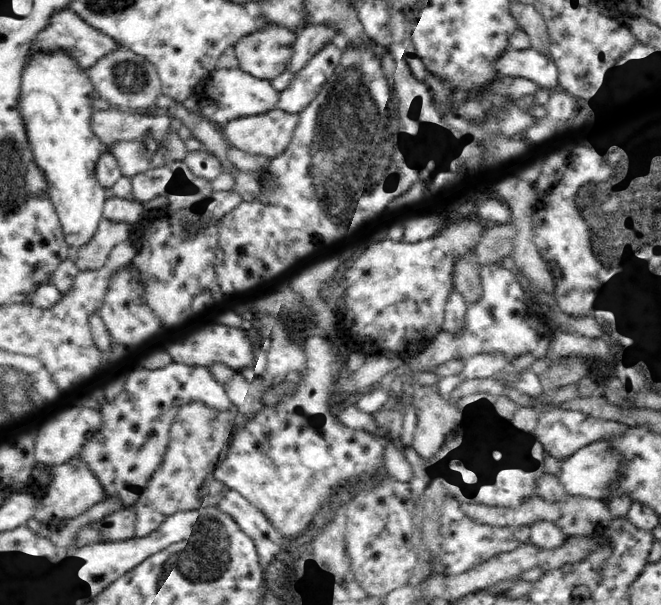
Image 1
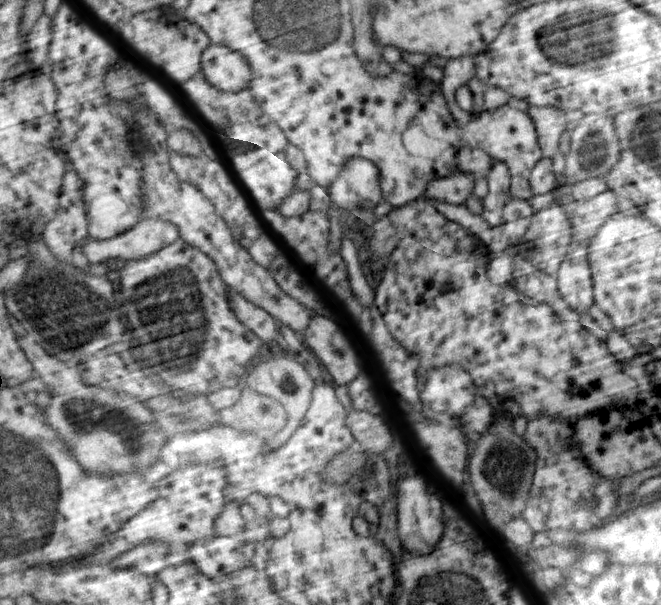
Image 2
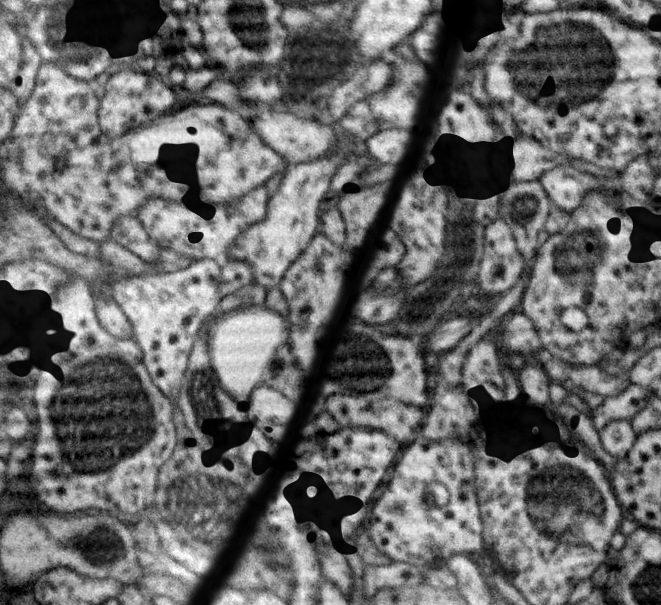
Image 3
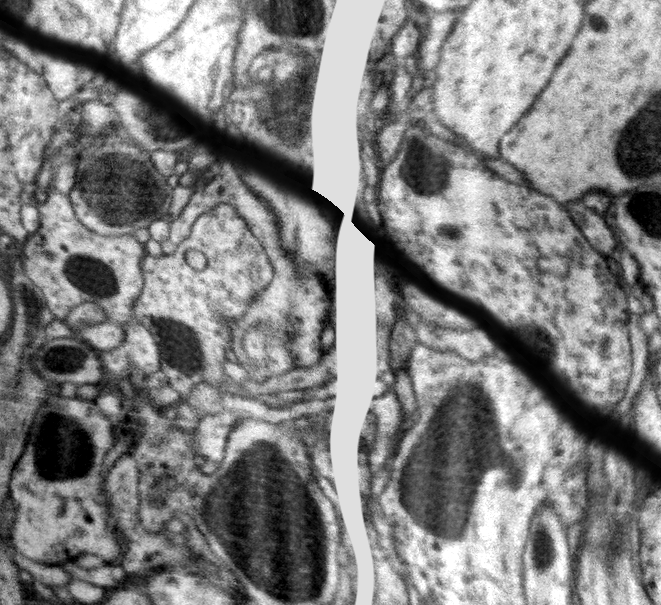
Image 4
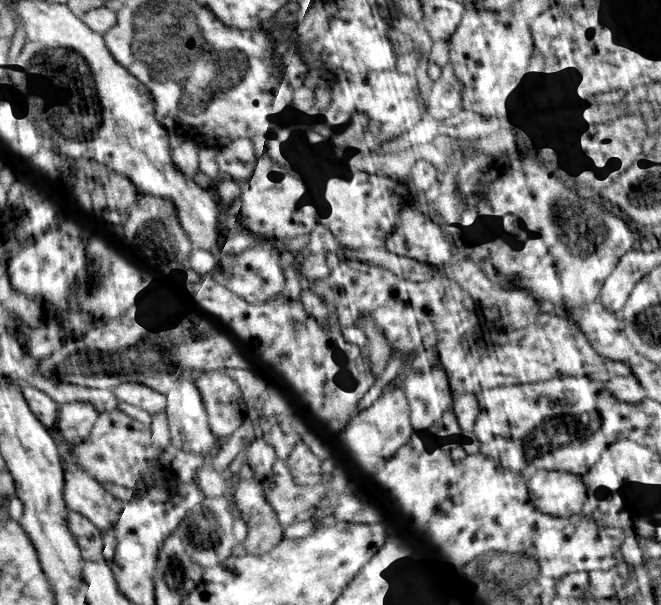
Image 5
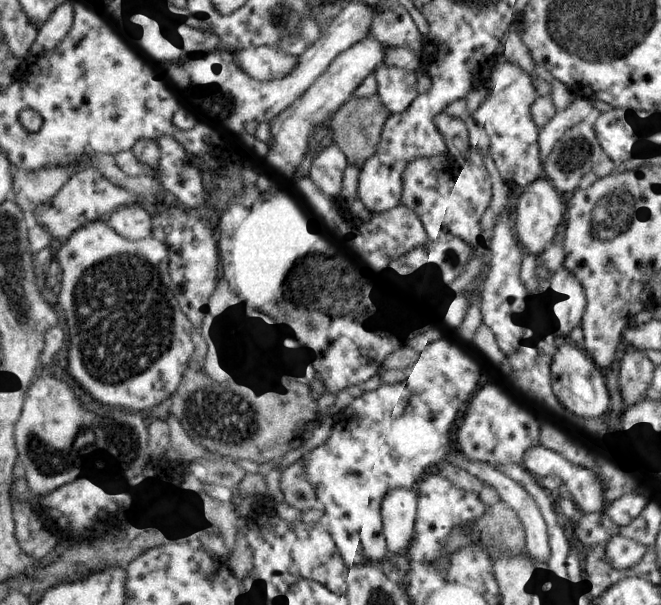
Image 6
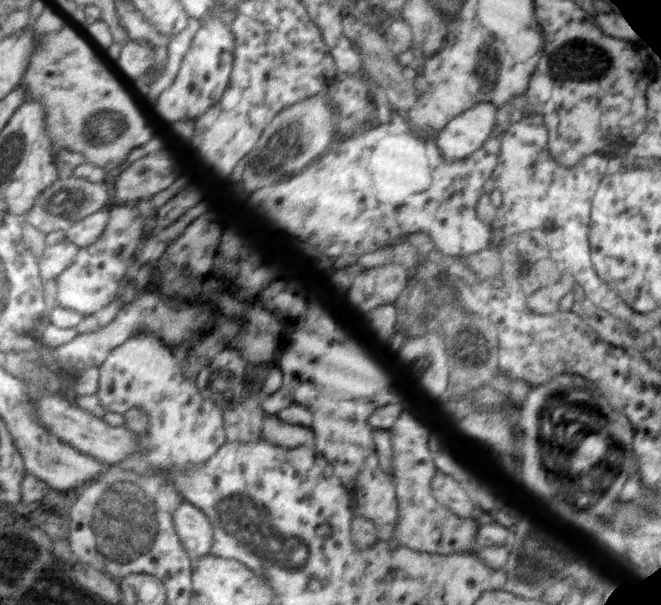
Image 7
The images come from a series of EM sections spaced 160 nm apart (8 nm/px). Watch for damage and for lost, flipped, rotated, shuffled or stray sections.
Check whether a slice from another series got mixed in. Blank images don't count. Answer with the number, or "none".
4

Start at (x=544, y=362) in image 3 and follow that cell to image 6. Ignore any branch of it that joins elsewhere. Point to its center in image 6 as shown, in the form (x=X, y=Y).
(x=652, y=335)

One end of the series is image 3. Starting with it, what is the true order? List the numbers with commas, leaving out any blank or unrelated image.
3, 6, 7, 2, 5, 1

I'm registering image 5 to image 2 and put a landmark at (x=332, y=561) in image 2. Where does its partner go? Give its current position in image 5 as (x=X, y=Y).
(x=332, y=40)

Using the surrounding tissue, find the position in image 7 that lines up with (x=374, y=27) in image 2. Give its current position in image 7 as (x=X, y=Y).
(x=94, y=457)

